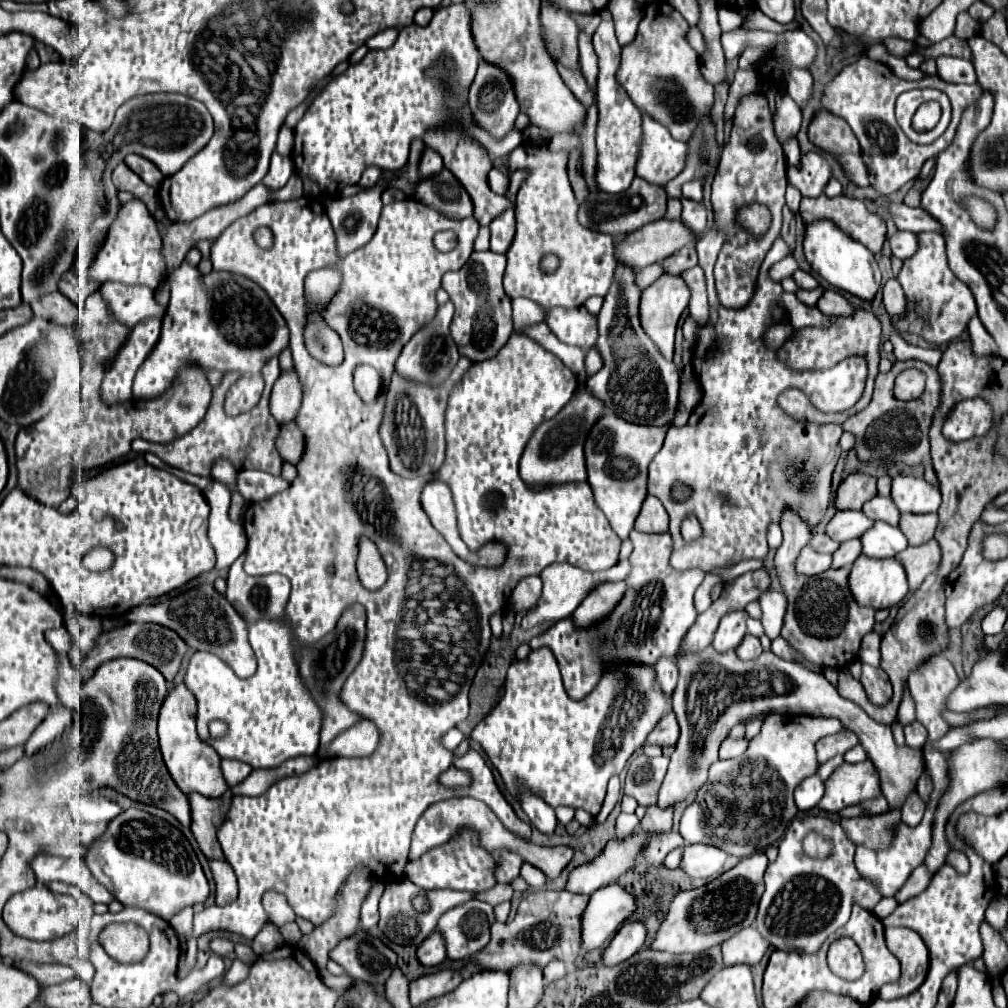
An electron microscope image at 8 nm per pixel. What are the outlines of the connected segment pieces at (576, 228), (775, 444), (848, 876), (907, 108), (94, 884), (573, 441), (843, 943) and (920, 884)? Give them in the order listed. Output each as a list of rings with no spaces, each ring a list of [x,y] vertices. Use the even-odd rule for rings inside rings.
[[[530,141],[520,143],[504,163],[510,173],[522,169],[528,173],[528,177],[522,181],[518,191],[518,203],[516,203],[516,235],[514,241],[506,253],[508,267],[504,273],[504,291],[510,299],[516,297],[528,297],[534,303],[542,305],[544,309],[552,309],[556,305],[560,307],[580,307],[590,297],[604,297],[608,293],[608,287],[612,283],[612,273],[616,267],[614,261],[614,241],[610,235],[602,235],[598,231],[592,231],[588,227],[582,227],[578,223],[578,201],[574,197],[570,179],[568,179],[568,151],[550,151],[548,143],[534,145]],[[546,255],[556,255],[560,259],[560,265],[552,273],[544,273],[540,267],[540,261]]]
[[[712,223],[710,231],[696,243],[700,267],[706,273],[706,291],[708,291],[708,303],[710,303],[710,317],[700,327],[698,339],[694,345],[694,353],[692,353],[694,375],[700,381],[704,395],[702,395],[698,407],[694,407],[694,411],[684,427],[672,425],[668,429],[664,447],[658,451],[658,455],[650,463],[648,493],[658,497],[670,515],[670,535],[672,535],[672,543],[674,543],[670,565],[676,571],[686,571],[690,567],[698,567],[700,571],[710,573],[716,567],[730,567],[734,561],[764,559],[768,552],[768,527],[770,527],[770,523],[780,523],[784,509],[792,509],[796,515],[802,515],[806,525],[810,529],[814,529],[822,521],[822,517],[826,515],[826,509],[830,505],[830,481],[832,481],[832,473],[838,463],[838,457],[842,453],[842,449],[838,445],[842,427],[836,423],[816,425],[816,423],[796,421],[778,407],[776,399],[782,391],[798,388],[802,389],[808,397],[812,397],[812,403],[820,411],[844,411],[844,409],[850,409],[862,397],[864,381],[866,381],[866,361],[860,357],[844,359],[838,365],[834,365],[832,369],[798,372],[790,369],[784,361],[778,359],[778,349],[772,349],[764,343],[764,333],[772,325],[790,321],[790,313],[782,301],[784,289],[780,283],[772,281],[768,275],[768,271],[774,263],[792,255],[792,249],[786,245],[786,241],[782,237],[778,237],[774,241],[774,245],[770,247],[770,251],[766,253],[766,259],[763,260],[760,267],[756,293],[754,293],[754,299],[750,301],[750,305],[746,305],[740,311],[724,309],[718,303],[718,297],[714,291],[714,279],[712,279],[712,269],[714,269],[714,263],[718,259],[718,253],[722,251],[724,243],[726,243],[726,235],[722,233],[722,229],[716,223]],[[676,481],[686,483],[692,489],[692,497],[686,503],[674,503],[670,499],[670,487]],[[688,515],[696,515],[704,529],[704,537],[690,545],[680,539],[680,523]]]
[[[828,817],[794,819],[780,841],[780,851],[774,863],[764,873],[764,895],[760,899],[756,927],[758,931],[782,951],[802,951],[812,955],[822,943],[850,919],[854,903],[872,909],[882,895],[870,885],[854,867],[854,843],[842,829],[840,821]],[[808,831],[818,831],[834,841],[834,855],[826,861],[816,861],[802,855],[802,839]]]
[[[925,88],[925,89],[913,89],[906,91],[898,97],[896,101],[896,119],[902,127],[902,131],[908,135],[910,141],[914,143],[932,143],[936,141],[948,127],[951,120],[951,104],[947,95],[937,89]],[[935,100],[939,102],[941,106],[941,117],[938,121],[938,125],[932,129],[932,131],[924,131],[924,133],[918,133],[914,131],[912,127],[912,117],[916,113],[916,109],[927,101]]]
[[[36,855],[30,861],[30,869],[38,881],[66,881],[80,887],[94,903],[110,903],[114,897],[92,877],[86,863],[80,857],[62,859],[50,855]]]
[[[584,387],[574,393],[570,405],[566,405],[554,419],[544,421],[534,435],[530,437],[522,459],[520,459],[520,477],[532,489],[546,485],[560,485],[570,481],[586,481],[586,463],[584,463],[584,443],[594,423],[604,415],[604,403],[590,395]]]
[[[838,939],[830,945],[828,951],[828,965],[830,969],[846,979],[858,979],[864,971],[862,967],[862,955],[860,949],[852,939]]]
[[[918,867],[918,869],[914,869],[914,871],[912,871],[912,875],[908,877],[906,885],[898,891],[896,899],[898,899],[900,903],[904,903],[904,901],[908,901],[908,899],[916,897],[918,893],[922,893],[922,891],[928,887],[930,879],[932,879],[932,873],[930,873],[930,871],[926,871],[926,867]]]

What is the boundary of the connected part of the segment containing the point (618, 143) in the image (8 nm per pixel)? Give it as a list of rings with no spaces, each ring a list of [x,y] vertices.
[[[604,19],[594,33],[594,51],[598,55],[598,81],[596,81],[596,105],[598,105],[598,125],[596,125],[596,147],[598,147],[598,169],[596,183],[604,193],[620,193],[630,187],[636,171],[636,157],[642,135],[642,117],[638,107],[626,95],[626,91],[616,81],[616,71],[620,67],[622,47],[616,41],[614,25]]]

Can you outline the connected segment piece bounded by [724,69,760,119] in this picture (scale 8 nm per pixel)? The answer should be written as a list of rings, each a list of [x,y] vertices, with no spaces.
[[[738,69],[734,75],[734,81],[730,83],[730,93],[728,93],[728,103],[724,109],[724,117],[730,119],[740,103],[740,99],[748,93],[754,93],[760,85],[758,73],[754,69]]]

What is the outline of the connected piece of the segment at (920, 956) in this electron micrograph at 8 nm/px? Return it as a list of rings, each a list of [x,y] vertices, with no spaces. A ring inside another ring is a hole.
[[[890,927],[885,929],[886,945],[902,965],[902,977],[894,985],[884,985],[878,991],[880,999],[898,999],[916,991],[925,980],[929,968],[929,951],[922,937],[909,928]]]

